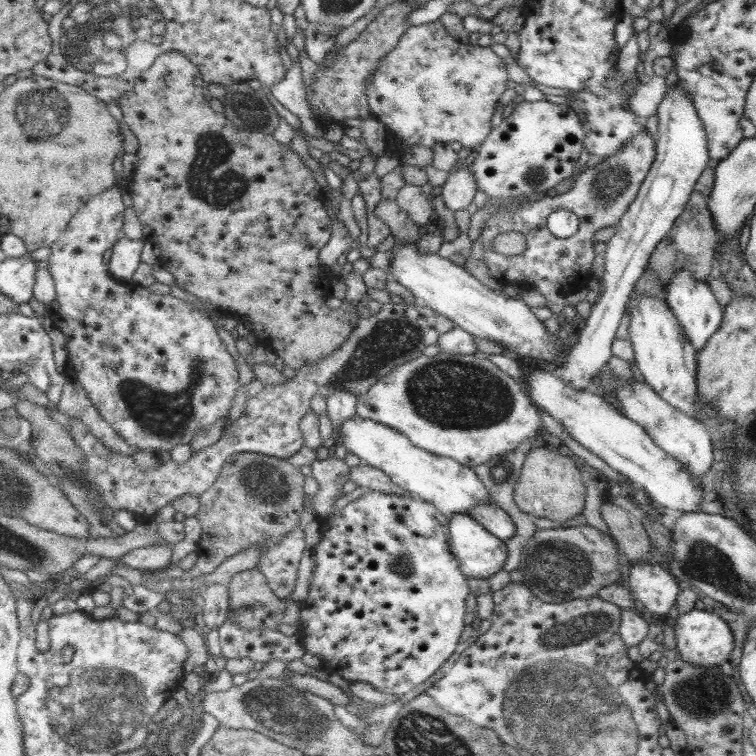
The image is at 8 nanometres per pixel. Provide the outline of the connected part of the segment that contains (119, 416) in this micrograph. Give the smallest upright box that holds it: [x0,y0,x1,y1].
[47,183,240,453]

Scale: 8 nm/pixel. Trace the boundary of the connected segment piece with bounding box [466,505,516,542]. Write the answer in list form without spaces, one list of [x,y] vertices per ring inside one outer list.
[[[474,506],[466,513],[472,519],[481,524],[488,532],[491,532],[497,539],[506,542],[514,536],[516,527],[511,517],[496,506]]]

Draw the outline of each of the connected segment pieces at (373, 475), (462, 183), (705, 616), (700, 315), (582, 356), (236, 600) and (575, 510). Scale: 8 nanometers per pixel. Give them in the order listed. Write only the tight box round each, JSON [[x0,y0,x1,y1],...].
[[349,462,412,496],[442,167,477,212],[675,608,734,666],[664,269,723,351],[556,81,711,392],[227,568,292,631],[513,446,586,522]]

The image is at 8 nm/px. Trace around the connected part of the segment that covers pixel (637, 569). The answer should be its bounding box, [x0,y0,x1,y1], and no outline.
[625,560,680,616]

